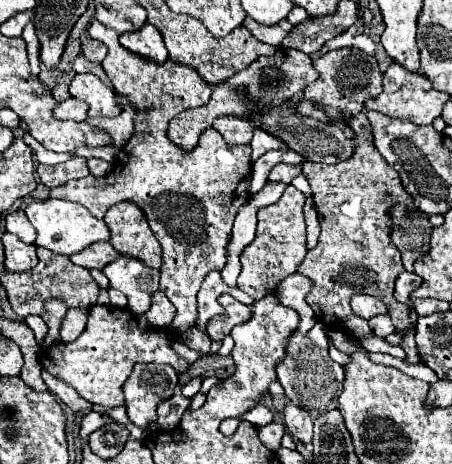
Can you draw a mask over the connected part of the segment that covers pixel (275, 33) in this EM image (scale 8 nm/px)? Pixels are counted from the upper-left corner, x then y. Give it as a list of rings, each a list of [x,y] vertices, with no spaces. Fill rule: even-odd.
[[[250,16],[244,20],[244,26],[250,28],[250,32],[254,34],[256,40],[268,43],[275,47],[281,46],[284,36],[288,34],[288,32],[282,30],[278,24],[276,24],[276,26],[264,26],[264,24],[258,24],[256,20],[252,20]]]

